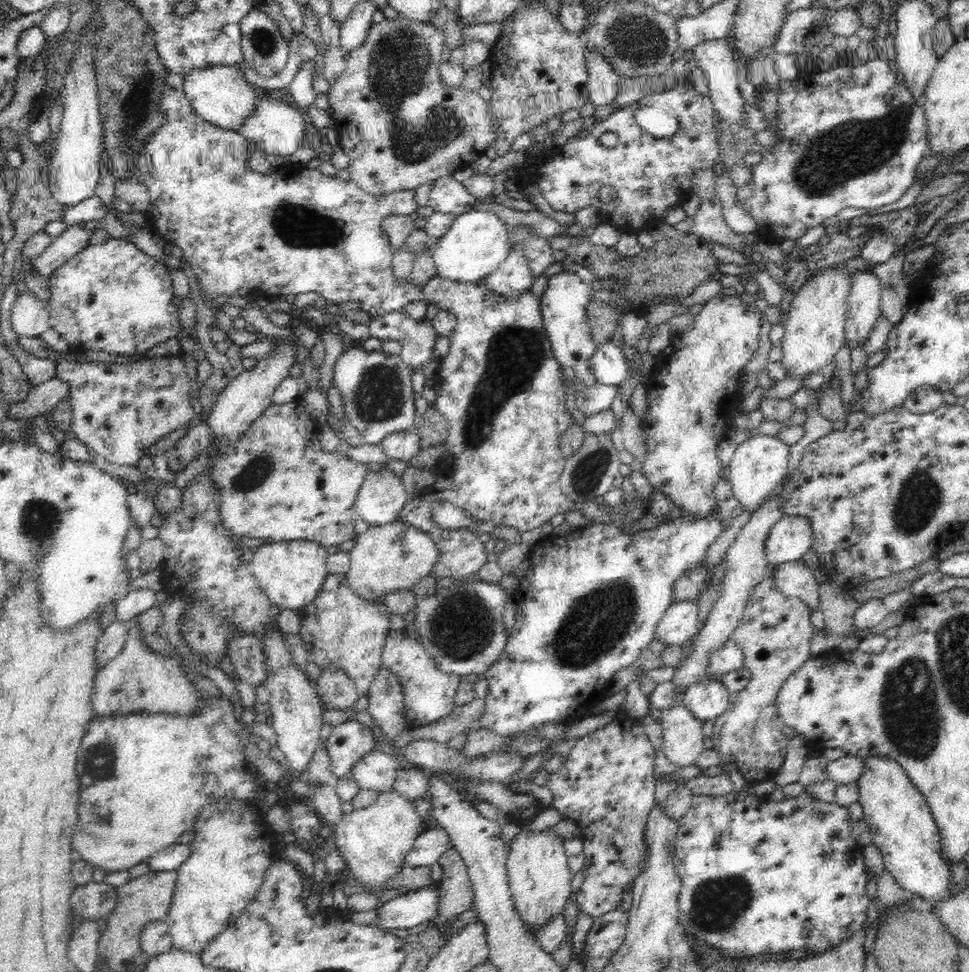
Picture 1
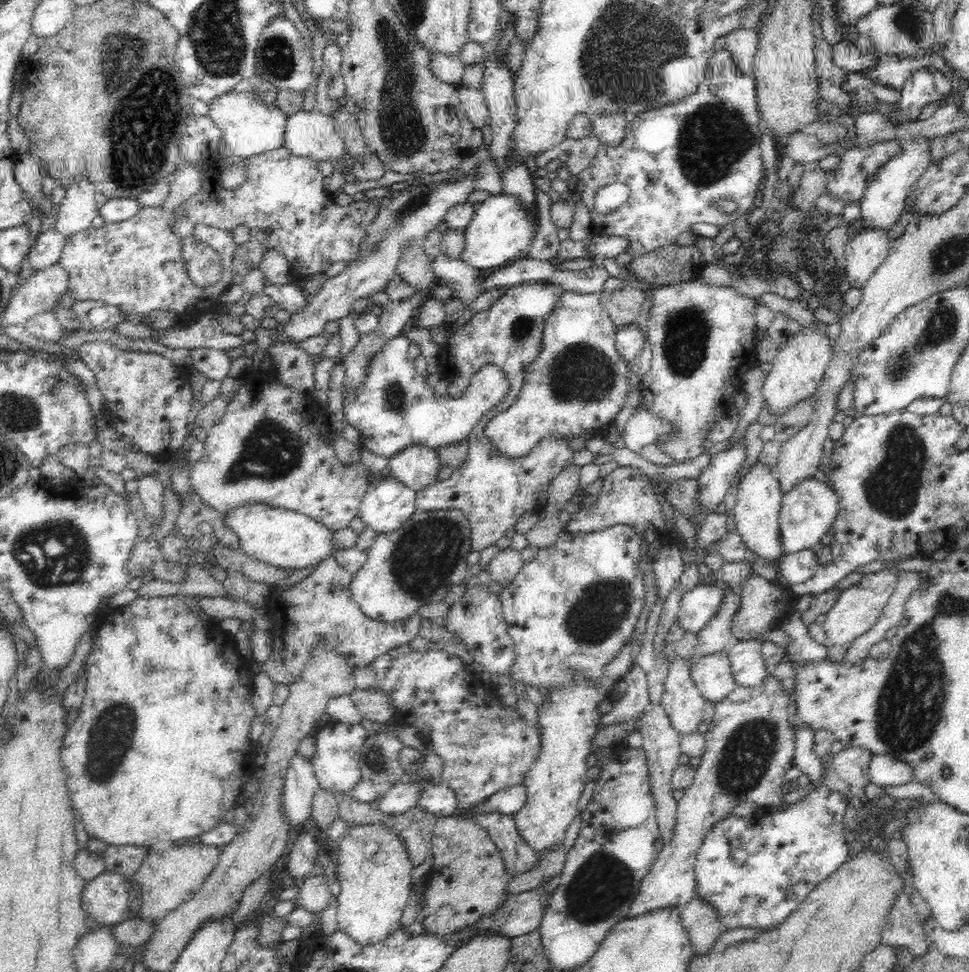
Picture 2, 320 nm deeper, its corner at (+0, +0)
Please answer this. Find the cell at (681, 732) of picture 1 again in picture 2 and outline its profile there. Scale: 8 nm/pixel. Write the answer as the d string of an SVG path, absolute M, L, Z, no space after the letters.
M676 656L664 680L664 692L660 702L670 717L674 730L680 734L697 732L706 701L692 679L689 662Z

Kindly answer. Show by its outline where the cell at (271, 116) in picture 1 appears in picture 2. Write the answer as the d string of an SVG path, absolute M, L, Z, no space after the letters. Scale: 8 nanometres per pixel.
M316 110L288 114L284 148L300 158L332 164L342 160L347 150L333 118Z

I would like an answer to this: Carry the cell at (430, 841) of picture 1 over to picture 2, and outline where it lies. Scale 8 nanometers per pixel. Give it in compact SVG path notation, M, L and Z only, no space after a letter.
M523 783L509 786L507 789L496 791L496 794L492 794L490 798L487 798L478 804L476 808L472 810L456 810L454 817L464 817L464 819L470 819L476 813L502 813L514 815L518 812L524 804L526 804L526 787Z

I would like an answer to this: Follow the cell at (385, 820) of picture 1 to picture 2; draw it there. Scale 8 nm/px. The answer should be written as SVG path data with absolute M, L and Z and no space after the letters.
M352 824L351 829L339 838L338 850L332 852L337 878L341 886L337 897L337 925L339 930L360 944L382 942L388 934L400 929L400 918L411 893L410 873L414 868L403 840L387 824Z

